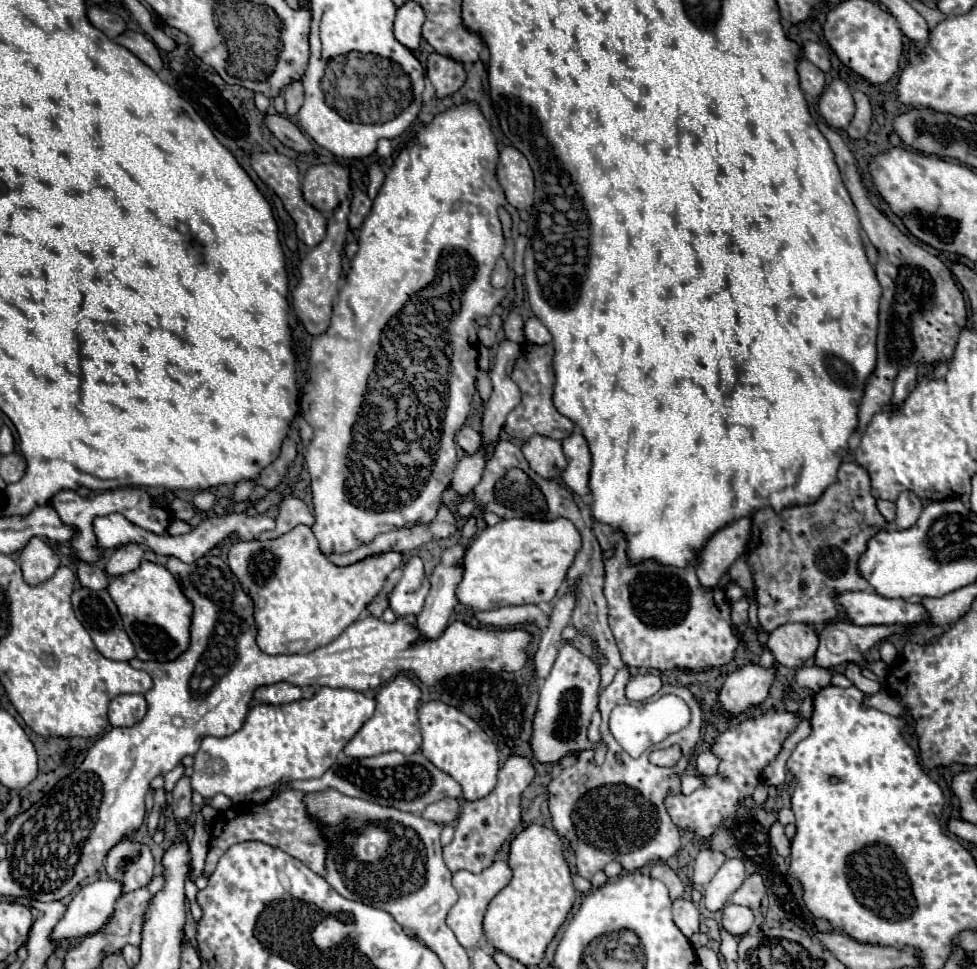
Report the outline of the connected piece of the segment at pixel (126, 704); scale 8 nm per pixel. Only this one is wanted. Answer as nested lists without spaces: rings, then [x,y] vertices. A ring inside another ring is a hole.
[[[118,695],[110,701],[108,721],[114,727],[132,727],[144,719],[148,703],[144,695]]]

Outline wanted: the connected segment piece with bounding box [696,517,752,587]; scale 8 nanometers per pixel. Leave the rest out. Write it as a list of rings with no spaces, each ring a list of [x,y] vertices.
[[[740,517],[722,529],[718,529],[696,555],[696,575],[704,587],[714,587],[726,569],[738,559],[738,555],[748,547],[752,533],[752,523]]]

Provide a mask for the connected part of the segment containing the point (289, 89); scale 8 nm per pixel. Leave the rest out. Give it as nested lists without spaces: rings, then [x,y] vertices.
[[[302,81],[288,83],[284,89],[284,97],[286,97],[286,115],[296,115],[298,109],[302,107],[302,101],[304,101]]]

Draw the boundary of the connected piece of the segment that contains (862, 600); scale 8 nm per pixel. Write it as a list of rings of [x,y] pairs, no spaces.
[[[872,591],[838,593],[834,601],[846,611],[854,625],[914,625],[926,619],[926,611],[920,603],[886,599]]]

